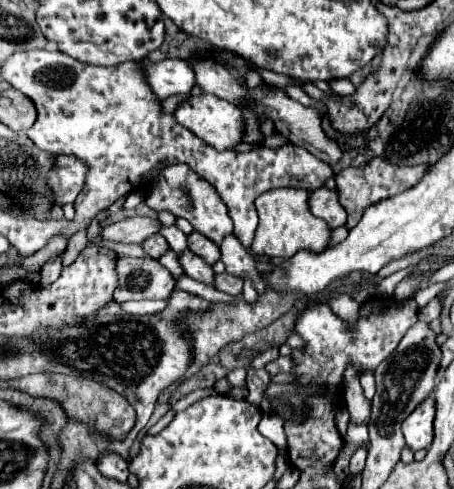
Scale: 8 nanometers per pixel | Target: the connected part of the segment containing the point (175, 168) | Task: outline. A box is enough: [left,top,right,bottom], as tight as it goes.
[145,165,233,245]

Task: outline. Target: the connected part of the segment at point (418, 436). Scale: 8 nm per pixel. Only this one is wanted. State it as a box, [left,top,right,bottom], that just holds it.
[401,397,435,451]

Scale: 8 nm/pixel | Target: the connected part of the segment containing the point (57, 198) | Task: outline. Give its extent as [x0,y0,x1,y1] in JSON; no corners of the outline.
[47,155,87,205]

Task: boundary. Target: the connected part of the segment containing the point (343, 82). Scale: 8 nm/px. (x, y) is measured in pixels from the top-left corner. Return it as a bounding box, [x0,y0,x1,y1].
[331,79,355,97]

